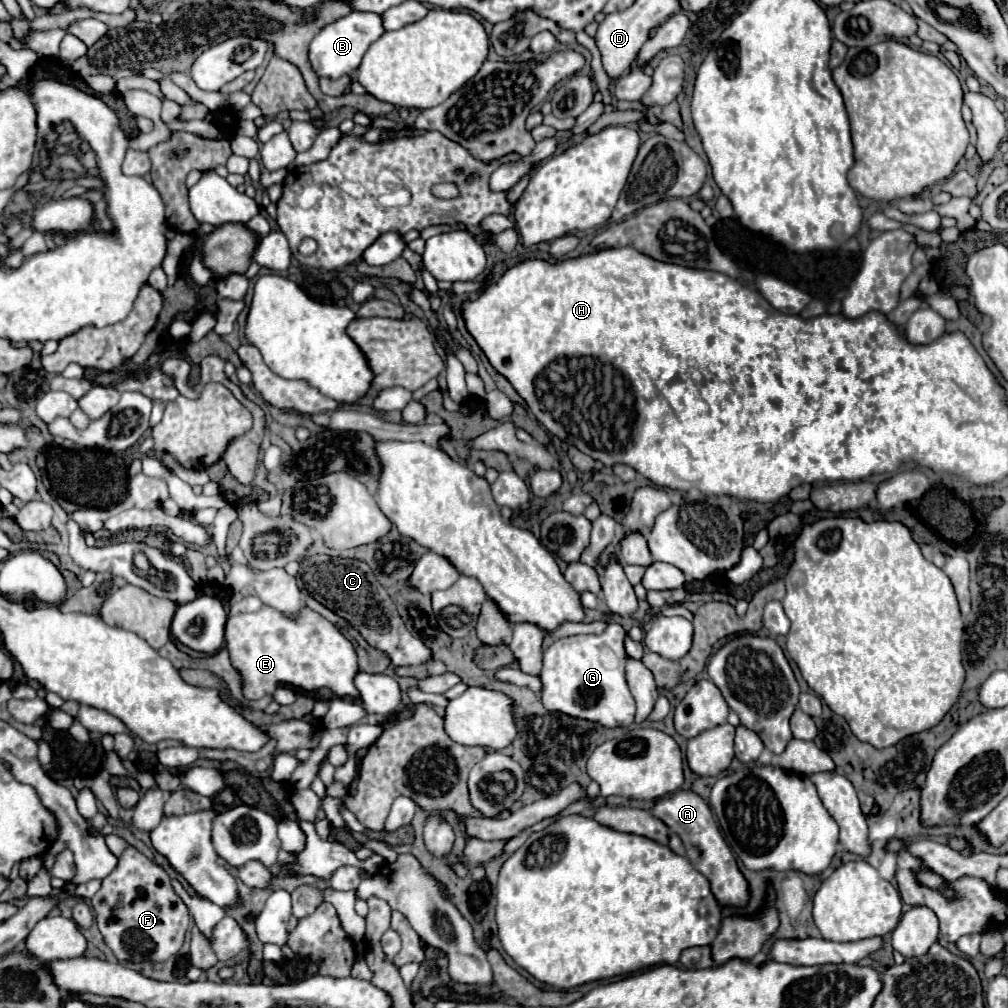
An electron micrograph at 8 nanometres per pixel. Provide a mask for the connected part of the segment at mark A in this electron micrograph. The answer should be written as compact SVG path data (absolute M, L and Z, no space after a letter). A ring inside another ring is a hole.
M680 789L676 793L664 795L664 797L654 801L652 815L656 815L656 819L666 823L666 827L672 833L682 837L684 847L686 847L686 857L710 881L712 893L714 893L714 897L718 899L720 905L732 905L732 907L744 907L746 905L746 901L748 901L748 881L738 871L736 859L734 859L730 847L726 845L708 803L698 793Z

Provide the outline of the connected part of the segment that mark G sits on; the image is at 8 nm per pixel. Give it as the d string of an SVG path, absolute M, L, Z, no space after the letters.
M610 623L602 635L572 635L558 639L544 653L542 703L548 711L560 711L574 719L600 723L602 727L628 727L634 723L636 701L628 691L624 663L626 631L618 623Z

